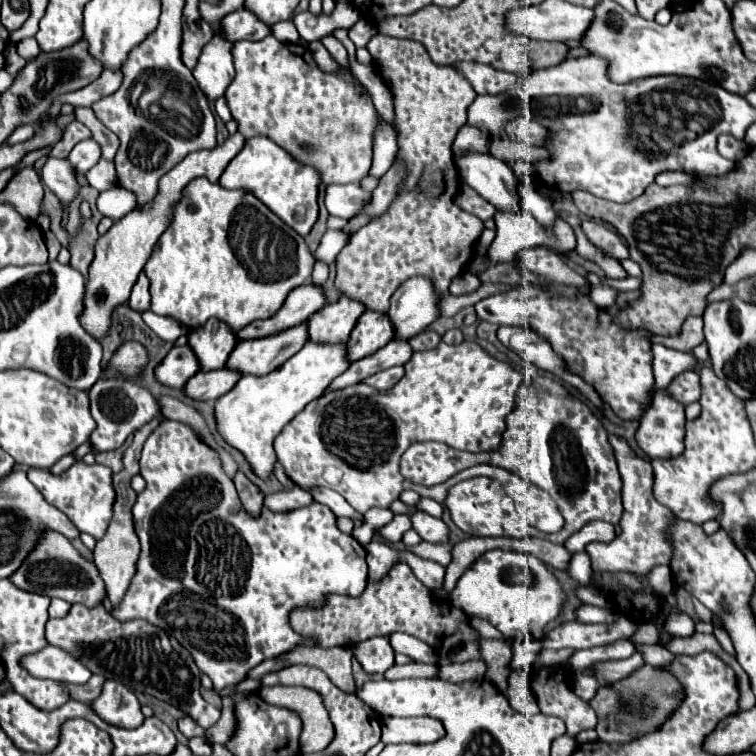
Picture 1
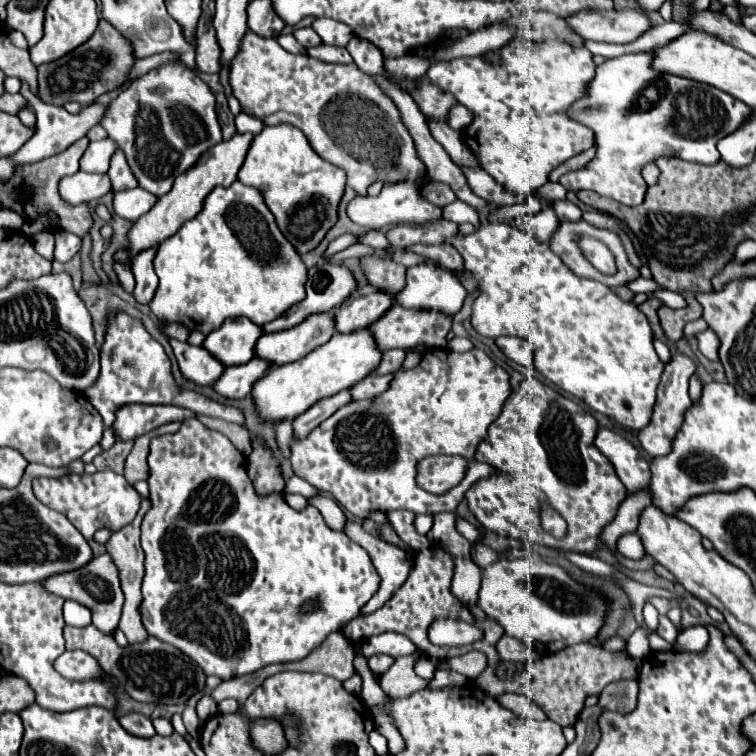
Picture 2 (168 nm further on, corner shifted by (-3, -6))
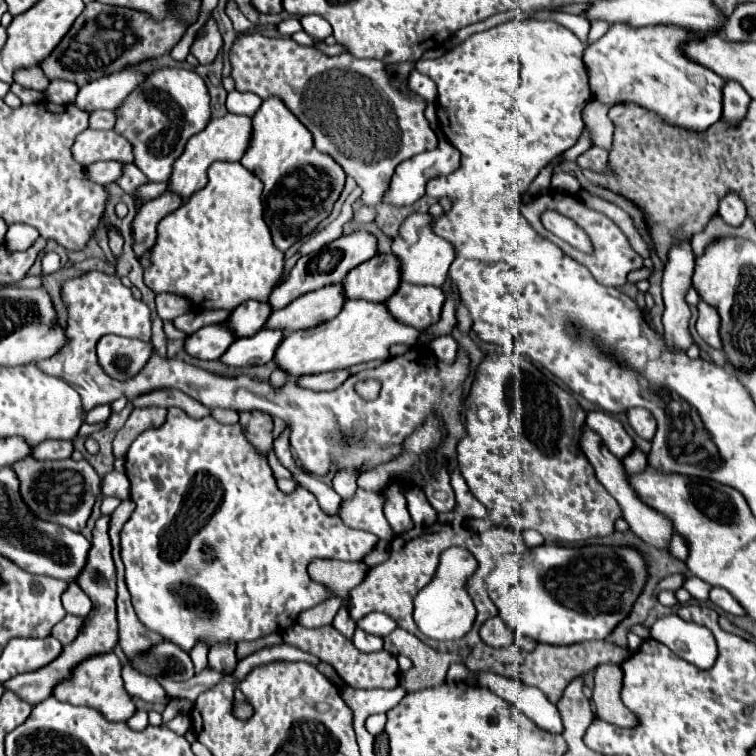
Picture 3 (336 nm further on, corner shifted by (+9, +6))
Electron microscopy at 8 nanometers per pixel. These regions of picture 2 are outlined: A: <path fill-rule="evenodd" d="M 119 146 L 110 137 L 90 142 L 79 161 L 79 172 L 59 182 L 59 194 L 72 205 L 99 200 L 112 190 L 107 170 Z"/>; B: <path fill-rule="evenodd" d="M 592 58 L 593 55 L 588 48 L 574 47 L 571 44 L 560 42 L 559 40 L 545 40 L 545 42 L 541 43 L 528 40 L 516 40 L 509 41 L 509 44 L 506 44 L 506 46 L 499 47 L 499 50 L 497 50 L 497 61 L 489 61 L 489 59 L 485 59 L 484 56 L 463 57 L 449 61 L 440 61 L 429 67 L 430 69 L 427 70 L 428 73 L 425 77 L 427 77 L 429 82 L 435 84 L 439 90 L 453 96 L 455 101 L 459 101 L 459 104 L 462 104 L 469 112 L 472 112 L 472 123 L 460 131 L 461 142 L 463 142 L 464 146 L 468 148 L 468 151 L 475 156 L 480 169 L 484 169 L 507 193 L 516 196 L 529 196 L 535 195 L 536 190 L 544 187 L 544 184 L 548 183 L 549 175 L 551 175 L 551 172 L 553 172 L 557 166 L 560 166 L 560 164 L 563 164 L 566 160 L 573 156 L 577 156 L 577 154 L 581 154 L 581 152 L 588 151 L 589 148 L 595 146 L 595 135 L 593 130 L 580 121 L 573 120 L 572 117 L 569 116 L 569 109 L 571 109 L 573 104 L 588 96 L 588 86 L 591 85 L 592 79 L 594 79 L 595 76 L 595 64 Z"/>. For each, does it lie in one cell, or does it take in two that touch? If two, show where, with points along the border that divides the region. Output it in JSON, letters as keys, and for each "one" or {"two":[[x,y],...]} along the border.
{"A":{"two":[[79,170],[93,172],[106,173]]},"B":"one"}

